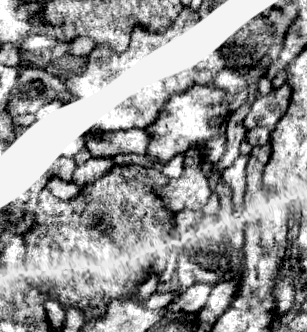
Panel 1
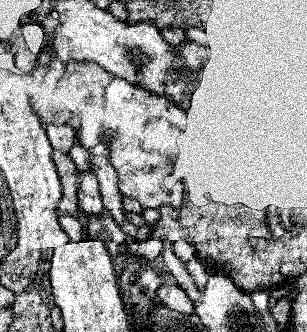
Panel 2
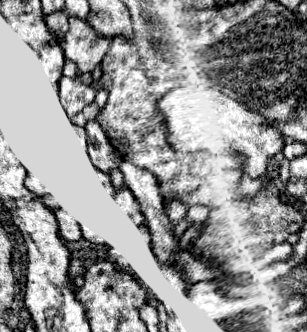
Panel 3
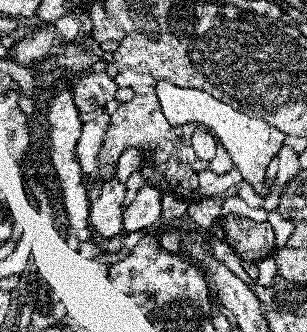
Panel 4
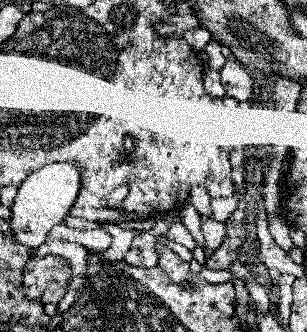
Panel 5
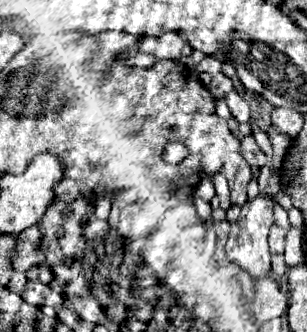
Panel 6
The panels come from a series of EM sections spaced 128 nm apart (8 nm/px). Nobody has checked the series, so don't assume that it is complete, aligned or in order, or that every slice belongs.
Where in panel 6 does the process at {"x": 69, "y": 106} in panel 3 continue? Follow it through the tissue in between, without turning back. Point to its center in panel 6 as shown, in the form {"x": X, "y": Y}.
{"x": 236, "y": 104}

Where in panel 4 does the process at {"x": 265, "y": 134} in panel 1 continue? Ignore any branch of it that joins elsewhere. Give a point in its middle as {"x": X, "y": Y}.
{"x": 90, "y": 141}

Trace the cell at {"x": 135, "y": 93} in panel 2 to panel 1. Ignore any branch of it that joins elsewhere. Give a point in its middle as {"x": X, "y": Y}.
{"x": 190, "y": 121}

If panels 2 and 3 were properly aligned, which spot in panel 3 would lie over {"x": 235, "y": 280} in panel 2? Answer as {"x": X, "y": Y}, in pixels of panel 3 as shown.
{"x": 222, "y": 282}

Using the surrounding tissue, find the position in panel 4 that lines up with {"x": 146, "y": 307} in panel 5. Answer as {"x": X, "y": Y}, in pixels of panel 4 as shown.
{"x": 185, "y": 298}

